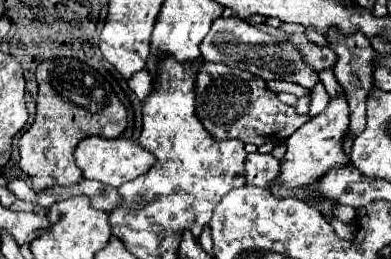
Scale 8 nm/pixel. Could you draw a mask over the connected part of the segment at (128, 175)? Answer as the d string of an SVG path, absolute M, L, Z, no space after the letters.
M100 136L82 140L74 152L74 158L76 158L76 166L82 170L84 178L98 180L98 182L114 186L114 188L146 174L146 170L150 170L150 166L156 162L152 152L144 150L140 144L136 144L132 140L126 140L126 138L108 140L108 138L100 138Z

